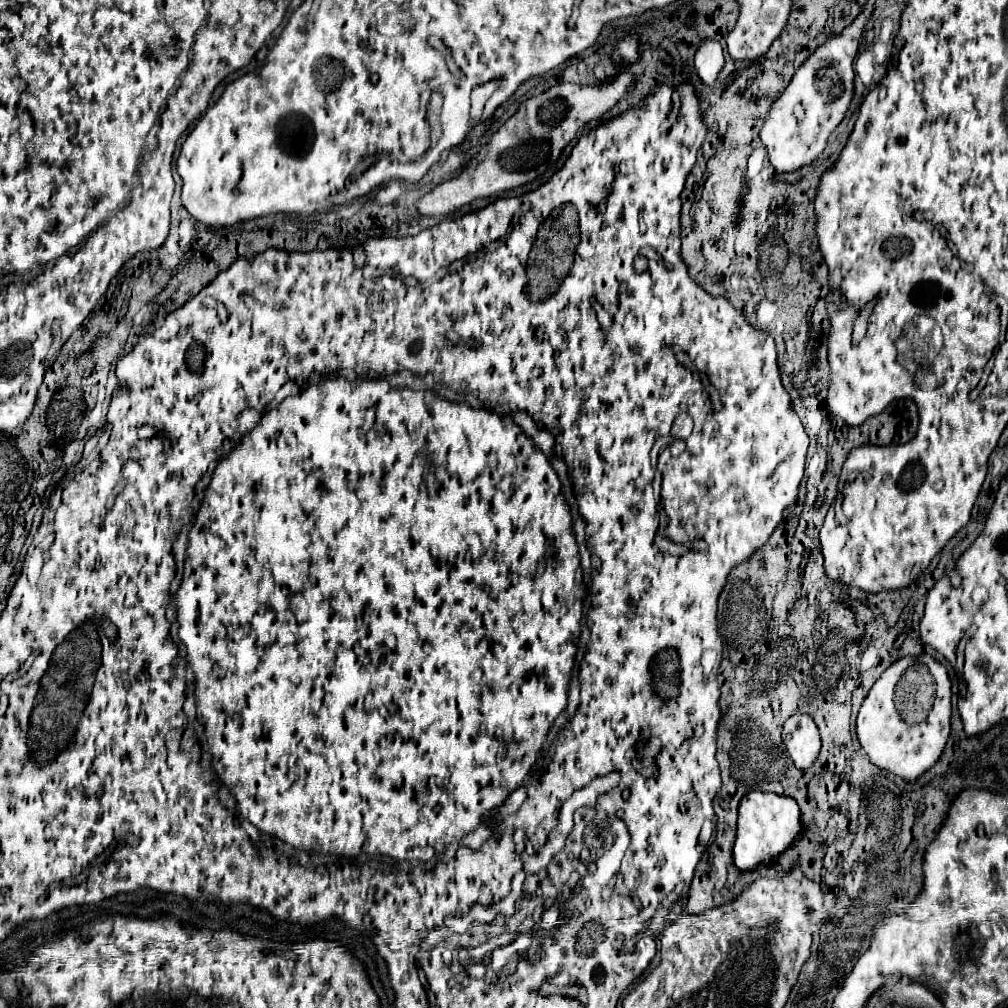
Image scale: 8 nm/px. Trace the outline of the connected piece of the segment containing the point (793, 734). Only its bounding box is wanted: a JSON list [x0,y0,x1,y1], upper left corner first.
[783,713,821,771]

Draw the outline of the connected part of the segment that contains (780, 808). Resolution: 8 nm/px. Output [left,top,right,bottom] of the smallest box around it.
[733,791,803,873]

